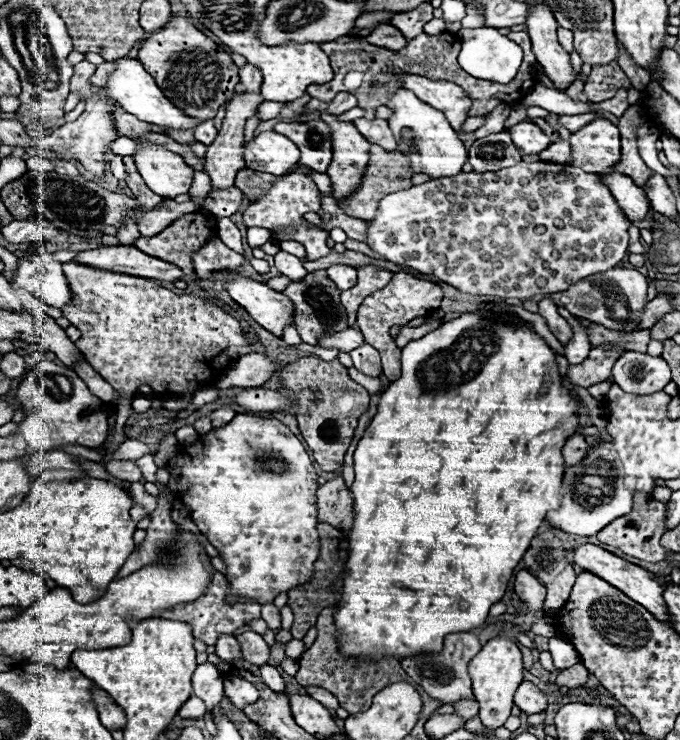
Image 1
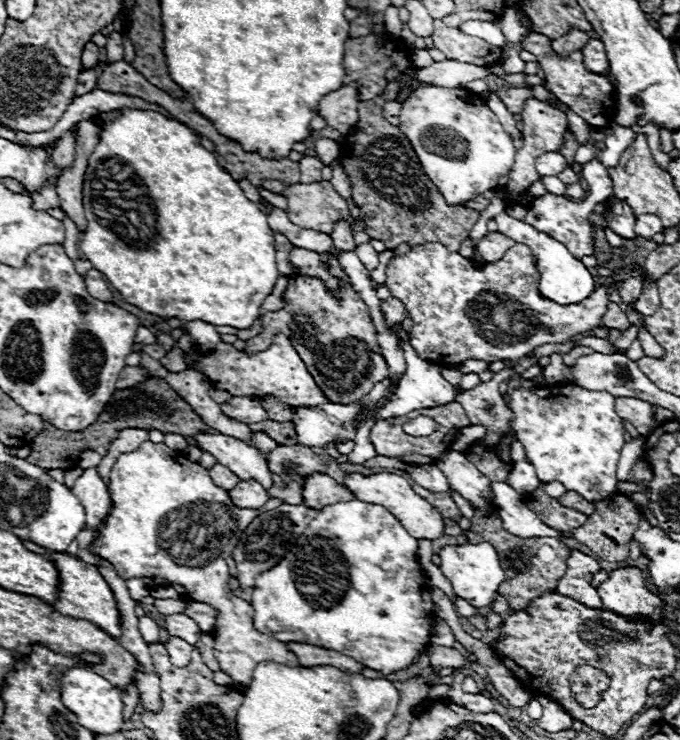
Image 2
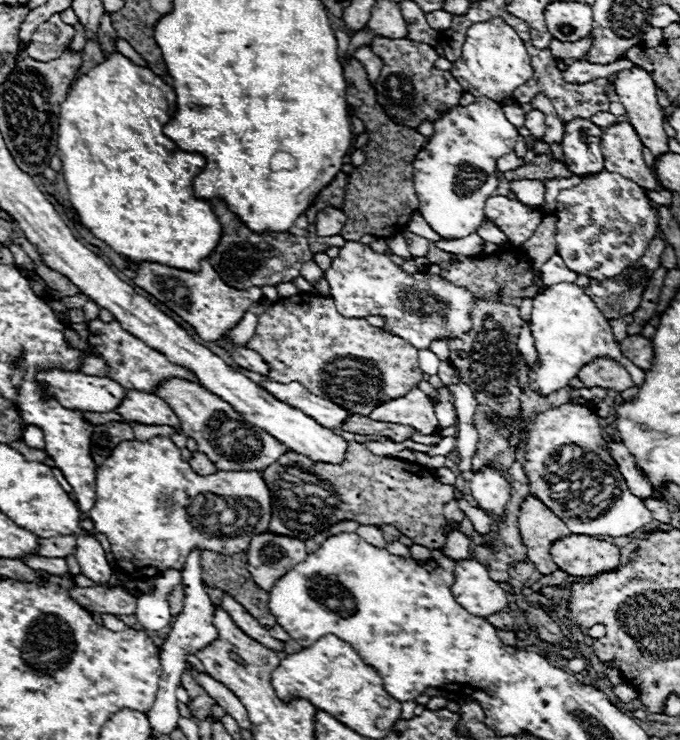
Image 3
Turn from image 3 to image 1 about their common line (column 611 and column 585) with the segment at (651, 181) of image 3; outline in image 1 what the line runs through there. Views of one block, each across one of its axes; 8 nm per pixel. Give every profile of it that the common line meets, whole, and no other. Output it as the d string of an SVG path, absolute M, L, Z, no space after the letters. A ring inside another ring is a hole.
M598 118L570 136L572 162L586 172L604 172L620 160L620 132L610 120Z

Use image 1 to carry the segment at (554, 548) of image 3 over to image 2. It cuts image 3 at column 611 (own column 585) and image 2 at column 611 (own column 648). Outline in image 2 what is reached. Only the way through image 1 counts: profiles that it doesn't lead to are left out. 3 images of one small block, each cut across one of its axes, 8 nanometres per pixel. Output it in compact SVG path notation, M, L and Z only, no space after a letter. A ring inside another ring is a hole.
M618 568L610 572L608 580L598 586L598 596L606 610L630 620L650 618L658 622L662 616L662 600L650 590L644 572L638 568Z

